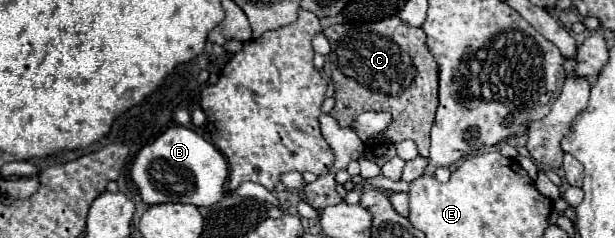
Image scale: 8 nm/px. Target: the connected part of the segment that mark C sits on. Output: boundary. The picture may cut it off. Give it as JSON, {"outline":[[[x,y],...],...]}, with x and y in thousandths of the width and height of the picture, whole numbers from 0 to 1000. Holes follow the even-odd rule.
{"outline":[[[636,67],[616,92],[603,101],[541,101],[525,126],[528,160],[538,185],[538,328],[545,361],[545,445],[538,462],[538,487],[554,521],[554,529],[571,529],[574,496],[580,496],[590,471],[620,471],[629,462],[639,487],[639,513],[626,538],[626,555],[613,563],[607,597],[636,597],[646,605],[659,580],[668,580],[685,655],[698,655],[698,555],[707,504],[707,462],[711,462],[711,395],[714,395],[714,277],[707,244],[698,227],[694,176],[691,176],[691,134],[688,118],[665,109],[655,92],[649,67]],[[636,336],[646,336],[646,395],[636,387]]]}

